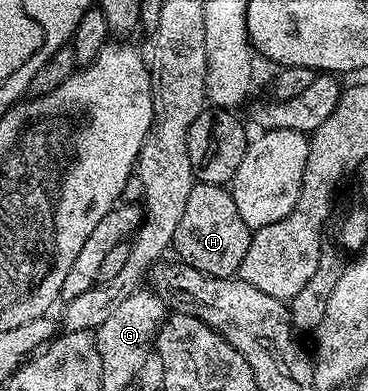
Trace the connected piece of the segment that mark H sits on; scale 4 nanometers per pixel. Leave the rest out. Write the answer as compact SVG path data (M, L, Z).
M195 184L188 195L184 215L177 224L173 239L173 252L178 252L177 260L181 264L192 267L209 277L234 277L240 263L244 263L244 255L248 255L248 247L252 231L240 219L240 211L236 211L234 194L229 188L221 185Z

